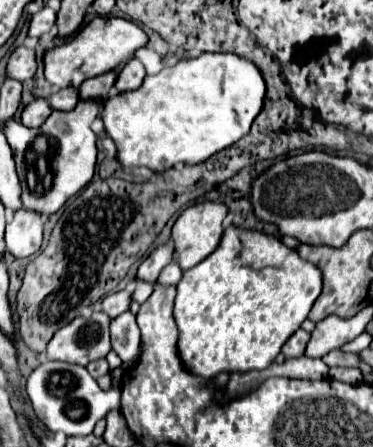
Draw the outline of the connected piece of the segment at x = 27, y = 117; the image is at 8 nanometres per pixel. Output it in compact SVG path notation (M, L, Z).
M36 98L22 110L22 124L30 126L30 128L38 128L48 118L48 114L52 114L52 108L48 106L48 100L46 98Z

